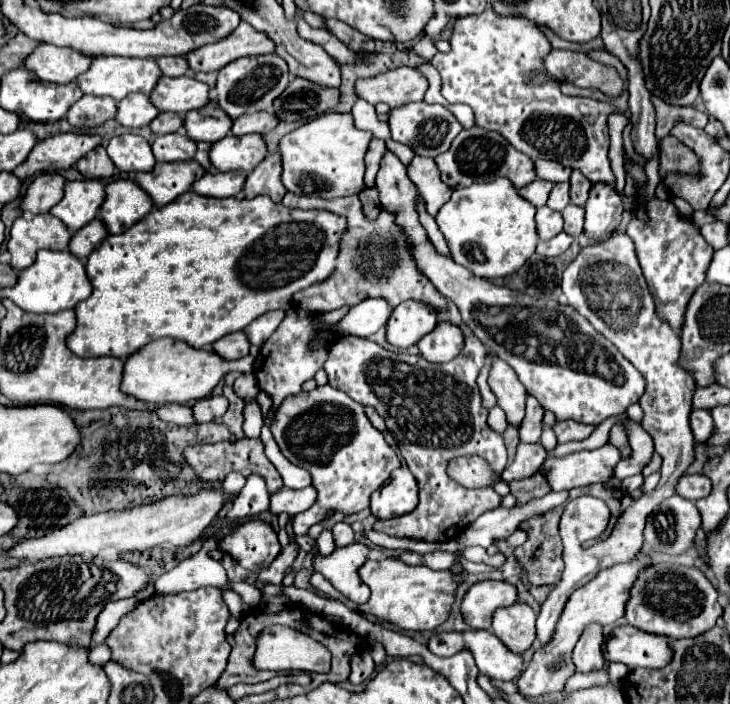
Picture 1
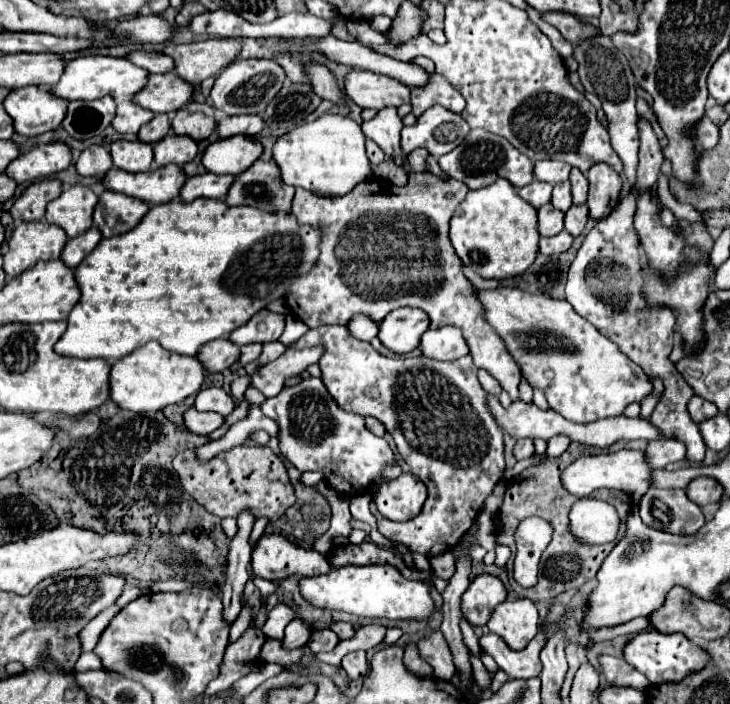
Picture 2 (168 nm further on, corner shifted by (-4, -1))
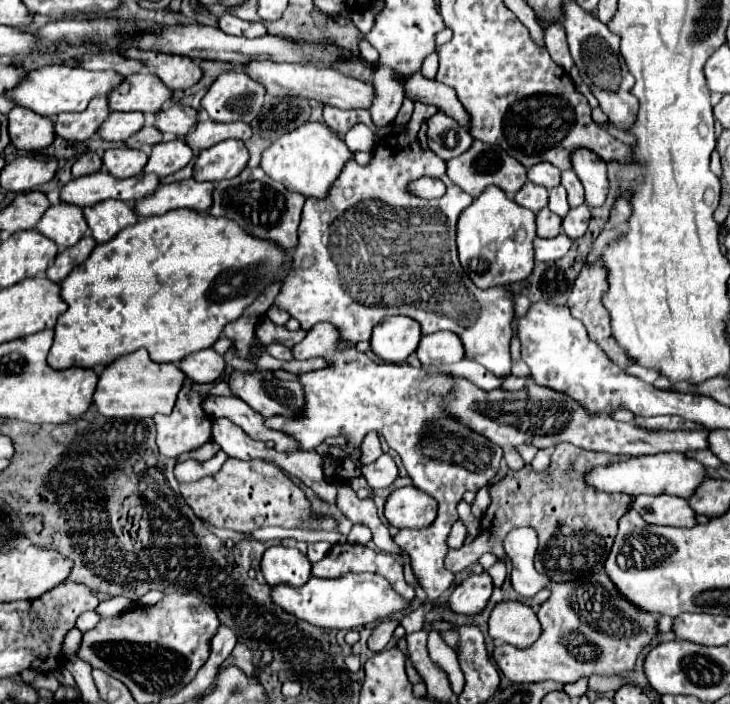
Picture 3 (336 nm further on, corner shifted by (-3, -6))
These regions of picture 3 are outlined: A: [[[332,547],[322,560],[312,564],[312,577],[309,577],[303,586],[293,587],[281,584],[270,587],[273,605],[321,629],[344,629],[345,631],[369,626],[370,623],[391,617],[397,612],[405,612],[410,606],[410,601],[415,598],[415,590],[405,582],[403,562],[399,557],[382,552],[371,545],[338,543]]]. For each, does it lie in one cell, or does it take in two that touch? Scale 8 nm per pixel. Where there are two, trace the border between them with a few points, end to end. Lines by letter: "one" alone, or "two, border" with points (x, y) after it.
A: two, border (312, 577), (334, 579), (350, 572), (377, 573), (399, 595), (409, 601)

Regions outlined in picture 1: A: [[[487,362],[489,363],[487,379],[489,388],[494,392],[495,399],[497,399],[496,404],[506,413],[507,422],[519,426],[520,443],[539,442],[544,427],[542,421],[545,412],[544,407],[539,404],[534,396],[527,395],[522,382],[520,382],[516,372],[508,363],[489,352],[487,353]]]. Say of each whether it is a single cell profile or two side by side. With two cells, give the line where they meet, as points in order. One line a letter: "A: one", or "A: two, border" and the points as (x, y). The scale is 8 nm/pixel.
A: two, border (527, 395), (524, 414), (519, 425)

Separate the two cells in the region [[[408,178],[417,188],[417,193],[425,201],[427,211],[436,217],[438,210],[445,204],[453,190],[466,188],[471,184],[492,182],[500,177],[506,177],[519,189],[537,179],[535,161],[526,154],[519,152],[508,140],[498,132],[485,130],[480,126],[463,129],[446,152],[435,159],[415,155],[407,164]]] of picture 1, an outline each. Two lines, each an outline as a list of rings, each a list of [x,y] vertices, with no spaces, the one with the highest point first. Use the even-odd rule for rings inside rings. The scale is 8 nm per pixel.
[[[480,126],[463,129],[446,152],[435,158],[440,179],[453,190],[466,188],[471,184],[492,182],[506,177],[519,189],[537,179],[535,161],[526,154],[519,152],[508,140],[498,132],[485,130]]]
[[[413,156],[410,164],[407,164],[407,175],[416,186],[417,193],[420,193],[425,201],[427,211],[436,217],[438,210],[451,198],[453,188],[440,179],[435,159]]]

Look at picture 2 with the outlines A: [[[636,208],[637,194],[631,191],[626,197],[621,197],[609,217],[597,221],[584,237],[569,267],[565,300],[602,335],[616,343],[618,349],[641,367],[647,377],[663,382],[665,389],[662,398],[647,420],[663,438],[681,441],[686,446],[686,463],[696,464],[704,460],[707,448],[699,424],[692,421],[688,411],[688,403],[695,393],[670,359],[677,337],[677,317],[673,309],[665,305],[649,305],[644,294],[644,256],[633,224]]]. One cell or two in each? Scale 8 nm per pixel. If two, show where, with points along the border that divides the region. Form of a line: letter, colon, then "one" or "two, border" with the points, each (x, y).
A: one

